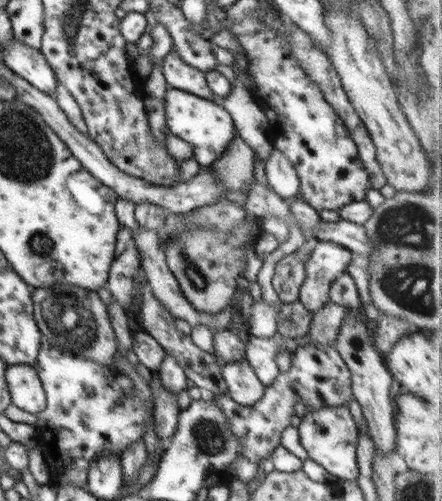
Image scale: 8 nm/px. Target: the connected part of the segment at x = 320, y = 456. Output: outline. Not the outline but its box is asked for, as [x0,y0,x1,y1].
[297,406,359,480]

